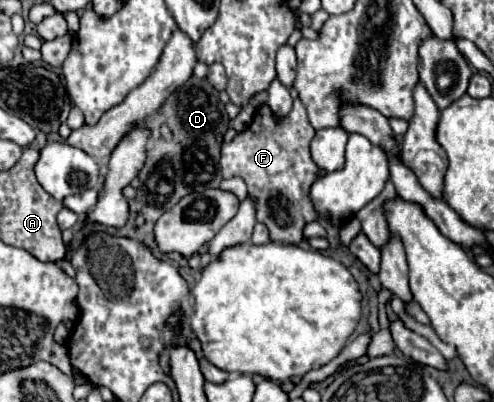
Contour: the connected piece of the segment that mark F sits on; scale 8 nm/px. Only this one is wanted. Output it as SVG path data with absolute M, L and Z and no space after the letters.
M297 98L293 110L281 120L273 116L267 104L261 104L249 128L221 148L223 178L239 176L245 180L247 196L255 202L257 222L267 226L271 240L277 244L299 244L303 226L319 218L309 198L309 188L319 170L309 154L313 136L315 128L309 124L305 106Z

